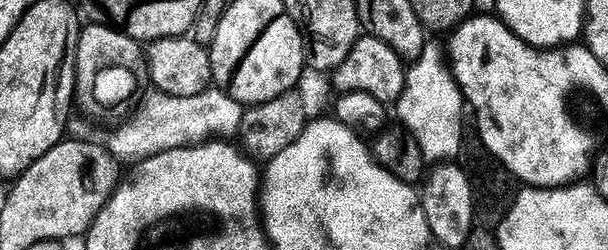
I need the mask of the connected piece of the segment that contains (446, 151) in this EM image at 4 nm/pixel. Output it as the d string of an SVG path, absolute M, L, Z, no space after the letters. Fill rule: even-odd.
M426 42L423 50L405 69L406 85L413 88L413 126L411 133L418 142L419 148L426 161L429 162L449 162L461 148L461 104L463 108L463 97L461 87L453 79L452 71L446 67L447 60L443 55L443 48L433 42Z

